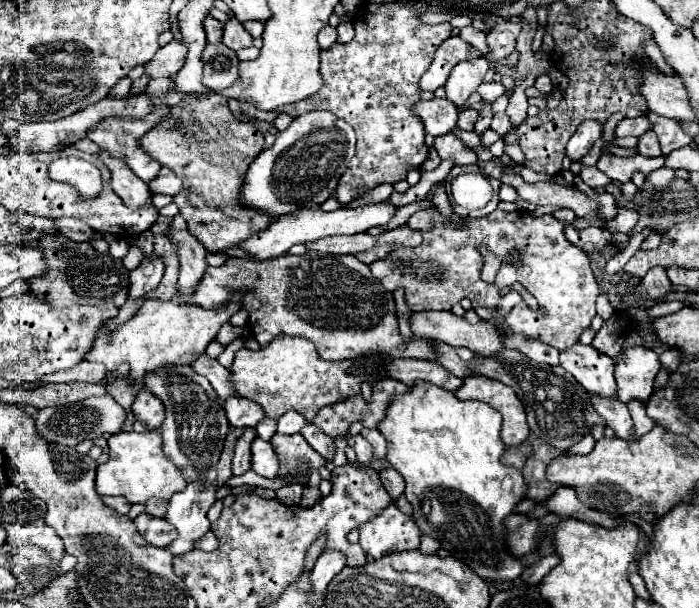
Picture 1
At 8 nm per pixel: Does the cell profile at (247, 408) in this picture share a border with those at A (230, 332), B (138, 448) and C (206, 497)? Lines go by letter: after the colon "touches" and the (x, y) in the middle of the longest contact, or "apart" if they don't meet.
A: apart
B: apart
C: touches (225, 414)

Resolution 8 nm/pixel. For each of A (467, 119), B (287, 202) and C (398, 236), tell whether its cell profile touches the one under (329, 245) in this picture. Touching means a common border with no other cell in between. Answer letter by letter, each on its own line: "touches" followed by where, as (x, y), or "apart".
A: apart
B: apart
C: touches (367, 249)

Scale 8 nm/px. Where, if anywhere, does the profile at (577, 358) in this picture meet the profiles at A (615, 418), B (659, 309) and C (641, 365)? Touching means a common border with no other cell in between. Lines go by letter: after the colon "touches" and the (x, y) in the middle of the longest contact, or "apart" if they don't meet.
A: touches (602, 395)
B: apart
C: touches (614, 378)

